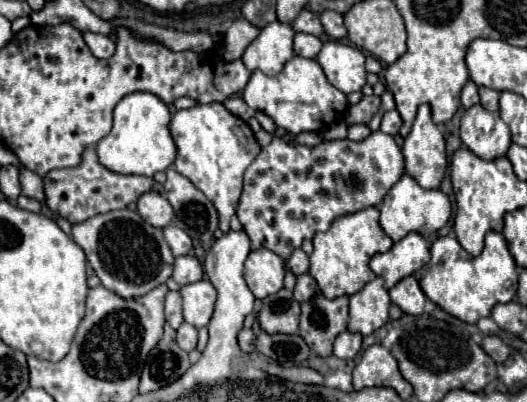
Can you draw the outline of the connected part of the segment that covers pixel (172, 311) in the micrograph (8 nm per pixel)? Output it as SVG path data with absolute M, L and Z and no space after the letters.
M168 292L166 294L166 304L164 304L164 314L166 314L166 320L172 328L178 328L184 318L182 318L182 296L178 292Z

